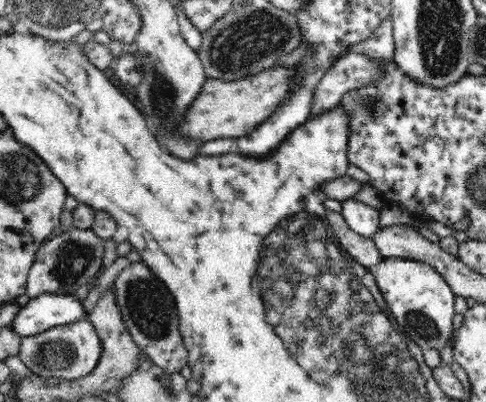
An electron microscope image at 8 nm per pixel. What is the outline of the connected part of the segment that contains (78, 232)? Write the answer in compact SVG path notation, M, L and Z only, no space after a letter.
M73 227L69 232L47 239L36 251L33 265L28 271L27 297L34 298L43 293L68 292L76 295L77 289L87 285L96 275L103 261L105 240L97 237L92 229Z

